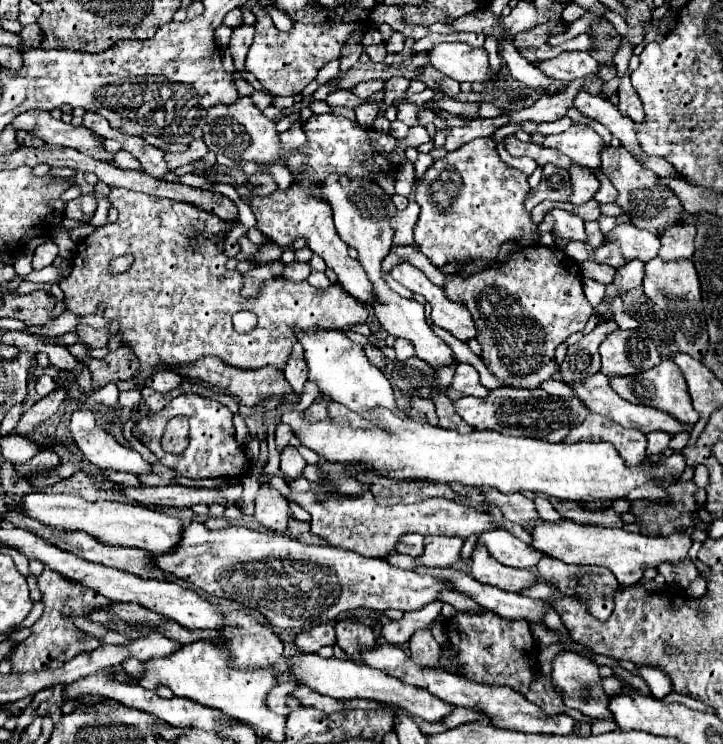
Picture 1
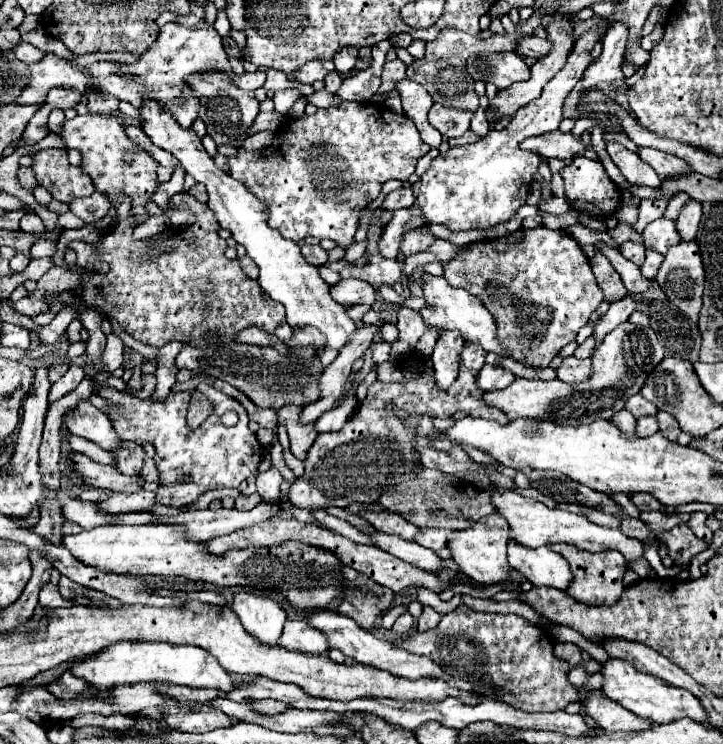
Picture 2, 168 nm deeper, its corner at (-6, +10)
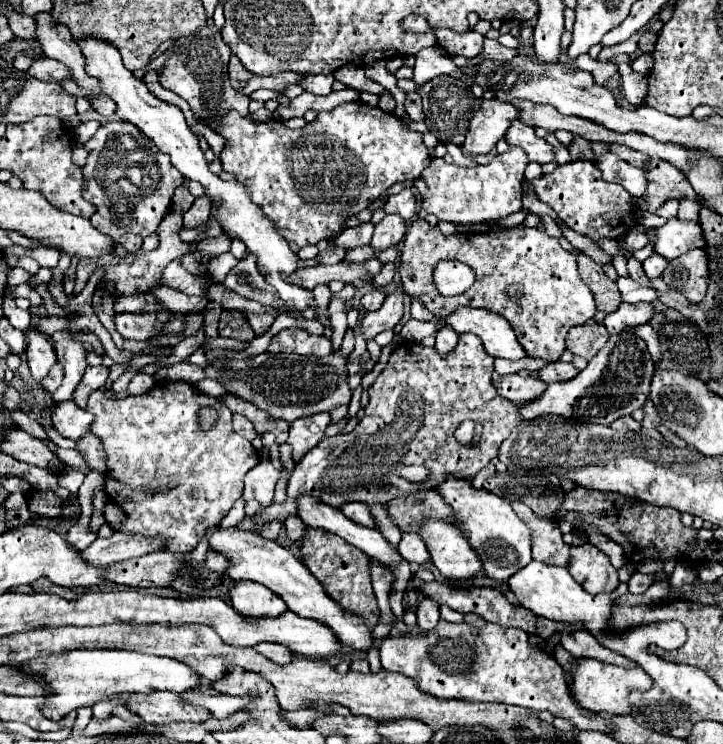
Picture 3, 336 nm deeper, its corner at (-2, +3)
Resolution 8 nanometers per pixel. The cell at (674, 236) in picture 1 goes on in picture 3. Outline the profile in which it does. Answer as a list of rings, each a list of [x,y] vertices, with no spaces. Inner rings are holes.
[[[681,199],[679,201],[679,219],[681,221],[697,221],[699,219],[699,209],[701,209],[701,203],[693,201],[693,199]]]

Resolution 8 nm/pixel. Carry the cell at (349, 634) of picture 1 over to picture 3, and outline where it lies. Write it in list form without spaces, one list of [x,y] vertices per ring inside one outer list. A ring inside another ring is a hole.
[[[307,529],[299,551],[303,563],[319,579],[327,595],[351,613],[363,617],[367,627],[373,629],[379,621],[379,607],[371,587],[371,559],[365,557],[365,553],[361,553],[359,549],[353,549],[353,545],[349,545],[347,541],[341,541],[341,537],[333,537],[331,533],[325,533],[321,529]]]

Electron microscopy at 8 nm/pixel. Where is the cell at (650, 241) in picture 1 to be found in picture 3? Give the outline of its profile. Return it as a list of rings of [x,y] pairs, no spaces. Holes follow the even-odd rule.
[[[669,219],[663,227],[657,229],[659,239],[655,243],[655,253],[663,255],[665,259],[679,257],[681,253],[687,253],[689,249],[705,247],[703,229],[697,221],[681,221],[681,219]]]

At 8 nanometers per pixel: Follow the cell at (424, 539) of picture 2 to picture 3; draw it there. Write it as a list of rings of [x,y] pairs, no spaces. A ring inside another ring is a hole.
[[[403,533],[399,541],[399,553],[409,563],[425,563],[431,559],[423,539],[417,533]]]

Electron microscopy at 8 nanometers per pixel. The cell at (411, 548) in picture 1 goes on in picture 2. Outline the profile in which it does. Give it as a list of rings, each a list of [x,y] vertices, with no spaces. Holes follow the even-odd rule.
[[[365,512],[363,516],[367,522],[371,522],[379,532],[385,534],[393,534],[405,540],[415,540],[415,536],[419,534],[421,528],[413,526],[411,522],[407,522],[403,516],[399,514],[387,514],[387,512]]]

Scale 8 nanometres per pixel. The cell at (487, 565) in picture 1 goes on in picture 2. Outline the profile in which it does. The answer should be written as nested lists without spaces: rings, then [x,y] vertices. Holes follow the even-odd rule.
[[[493,514],[481,518],[481,522],[477,522],[473,528],[457,532],[449,540],[449,548],[453,552],[453,560],[459,564],[461,570],[465,570],[465,574],[473,578],[477,584],[487,586],[495,582],[505,582],[509,578],[511,568],[507,562],[507,540],[509,540],[509,524],[499,514]]]

